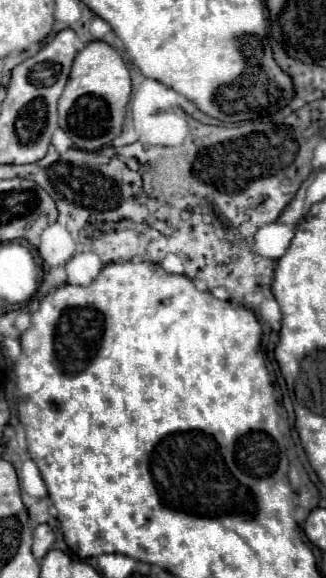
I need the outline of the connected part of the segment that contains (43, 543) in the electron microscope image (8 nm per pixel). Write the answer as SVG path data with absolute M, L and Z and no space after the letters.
M37 525L33 531L33 555L37 559L43 559L53 549L53 543L55 543L53 529L49 525Z

